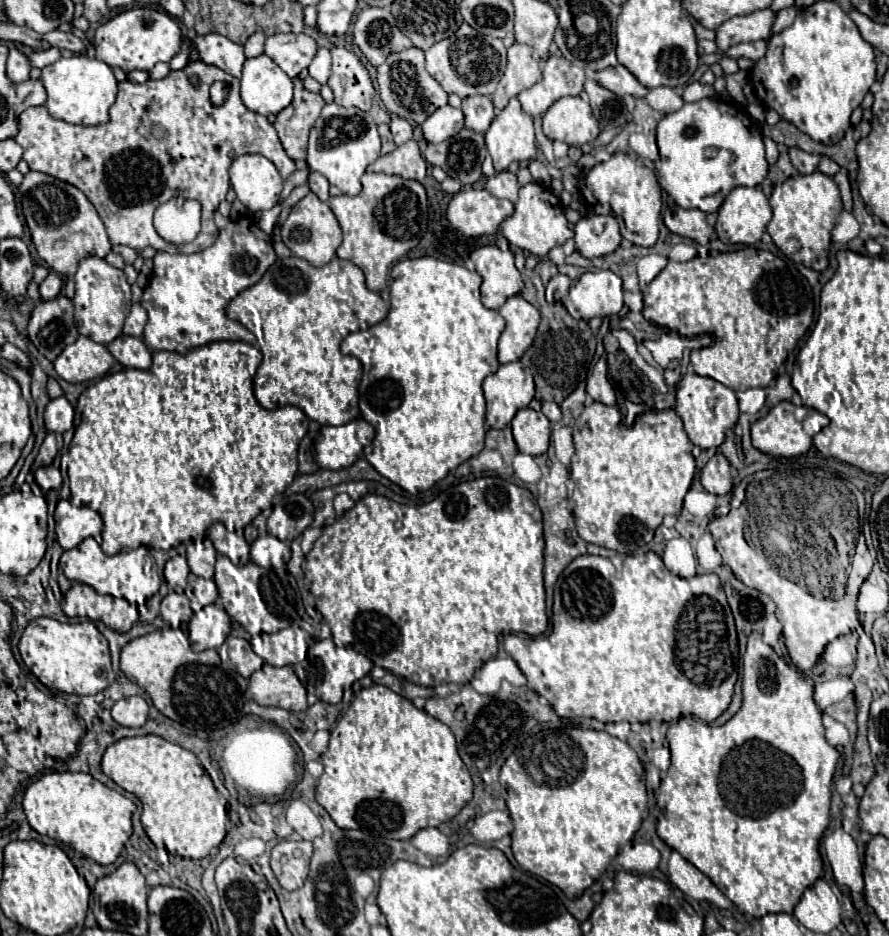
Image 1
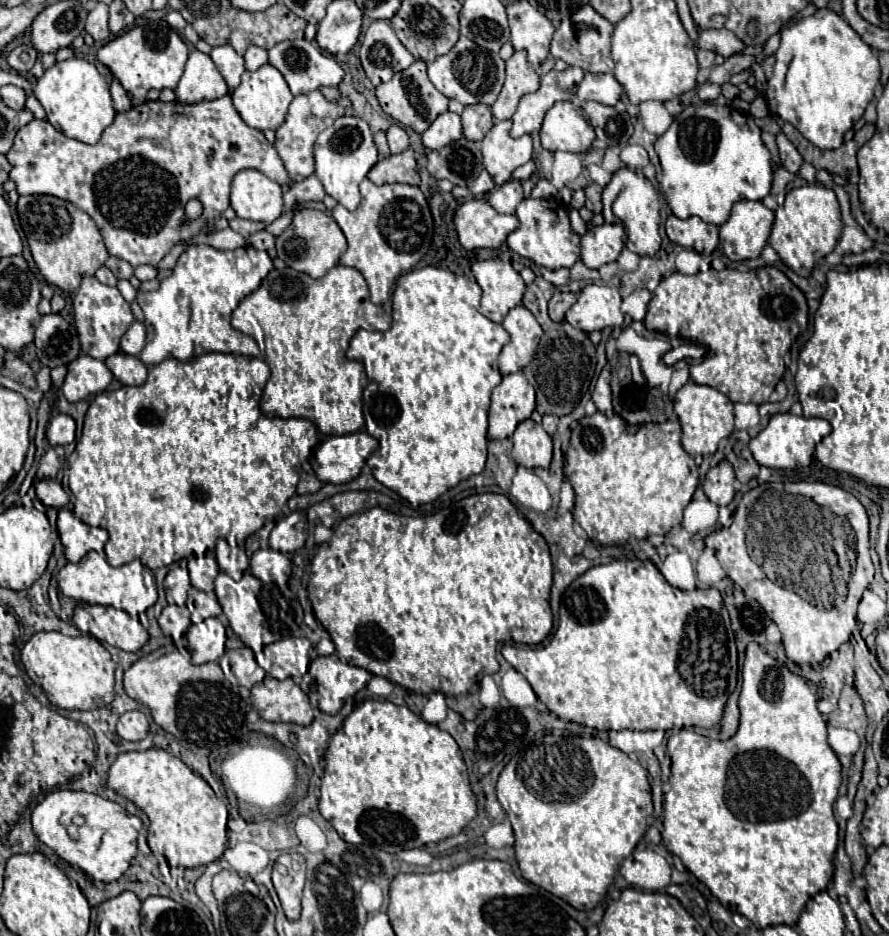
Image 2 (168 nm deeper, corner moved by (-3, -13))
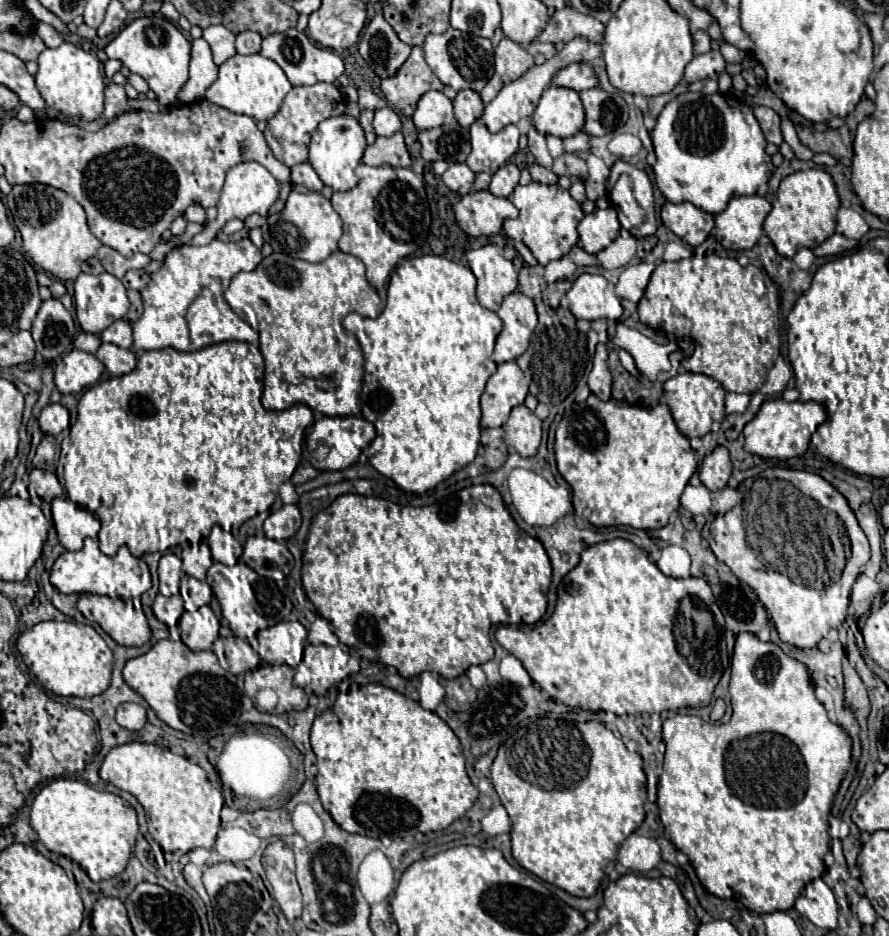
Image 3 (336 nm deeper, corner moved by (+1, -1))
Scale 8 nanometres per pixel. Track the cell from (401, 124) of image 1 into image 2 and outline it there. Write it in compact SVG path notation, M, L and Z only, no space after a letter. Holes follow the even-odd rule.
M391 125L389 131L387 131L387 143L389 143L391 153L401 153L401 151L405 151L409 147L409 137L407 137L403 127Z

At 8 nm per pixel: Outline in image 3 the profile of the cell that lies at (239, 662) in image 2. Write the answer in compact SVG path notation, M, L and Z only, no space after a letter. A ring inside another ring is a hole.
M221 637L215 641L213 652L219 664L233 675L241 675L245 671L255 669L261 663L259 655L251 649L251 645L239 637Z

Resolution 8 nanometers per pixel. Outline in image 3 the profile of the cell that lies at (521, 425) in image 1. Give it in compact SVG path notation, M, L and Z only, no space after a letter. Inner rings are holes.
M525 405L513 409L507 419L505 433L505 443L509 447L515 447L521 457L533 457L541 445L541 435L541 419L537 419L533 411L529 411Z

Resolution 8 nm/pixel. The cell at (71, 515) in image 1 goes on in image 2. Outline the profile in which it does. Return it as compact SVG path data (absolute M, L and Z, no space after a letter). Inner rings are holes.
M69 509L59 511L57 529L61 543L65 547L65 557L71 563L81 561L89 551L97 551L104 555L105 543L107 543L107 531L99 527L89 527L83 521L79 521Z

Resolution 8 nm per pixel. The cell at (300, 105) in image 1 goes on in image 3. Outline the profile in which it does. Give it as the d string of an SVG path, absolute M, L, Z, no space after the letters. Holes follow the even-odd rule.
M317 83L311 87L293 87L287 93L281 109L275 113L275 117L267 121L265 139L267 139L273 155L281 163L285 163L287 167L295 167L295 165L307 161L307 147L311 141L311 133L317 129L317 125L323 119L337 117L341 113L345 113L343 95L333 83Z

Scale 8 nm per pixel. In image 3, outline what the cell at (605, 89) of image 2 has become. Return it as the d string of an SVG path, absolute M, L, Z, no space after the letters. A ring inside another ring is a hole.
M573 63L573 65L563 67L555 75L553 85L567 87L567 89L573 89L573 91L579 93L579 91L585 91L585 89L599 87L599 79L597 79L595 69L589 63Z

